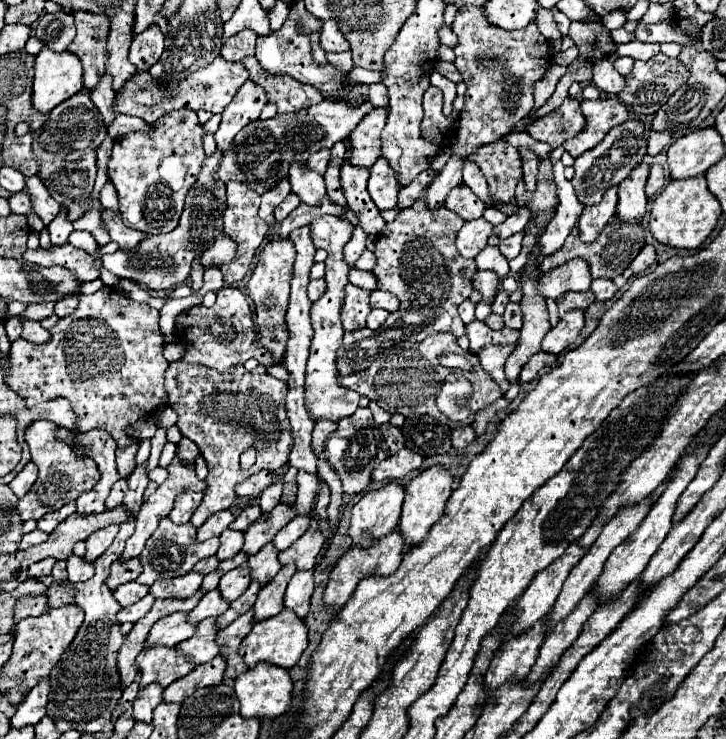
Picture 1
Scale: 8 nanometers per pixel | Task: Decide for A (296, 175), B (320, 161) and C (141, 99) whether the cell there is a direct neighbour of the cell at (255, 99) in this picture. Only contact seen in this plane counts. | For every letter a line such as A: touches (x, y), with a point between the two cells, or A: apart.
A: apart
B: apart
C: touches (234, 96)

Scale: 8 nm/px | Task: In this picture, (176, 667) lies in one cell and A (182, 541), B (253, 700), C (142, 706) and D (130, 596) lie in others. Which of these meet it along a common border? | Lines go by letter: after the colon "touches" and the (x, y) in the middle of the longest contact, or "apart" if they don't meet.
A: apart
B: apart
C: touches (154, 682)
D: apart

